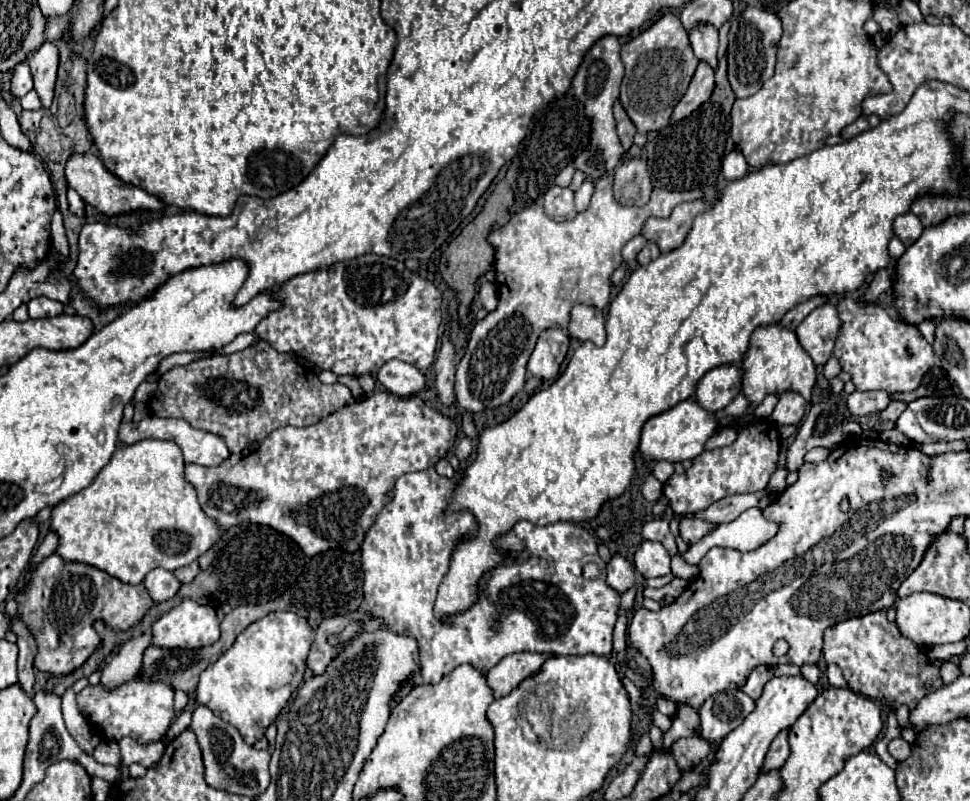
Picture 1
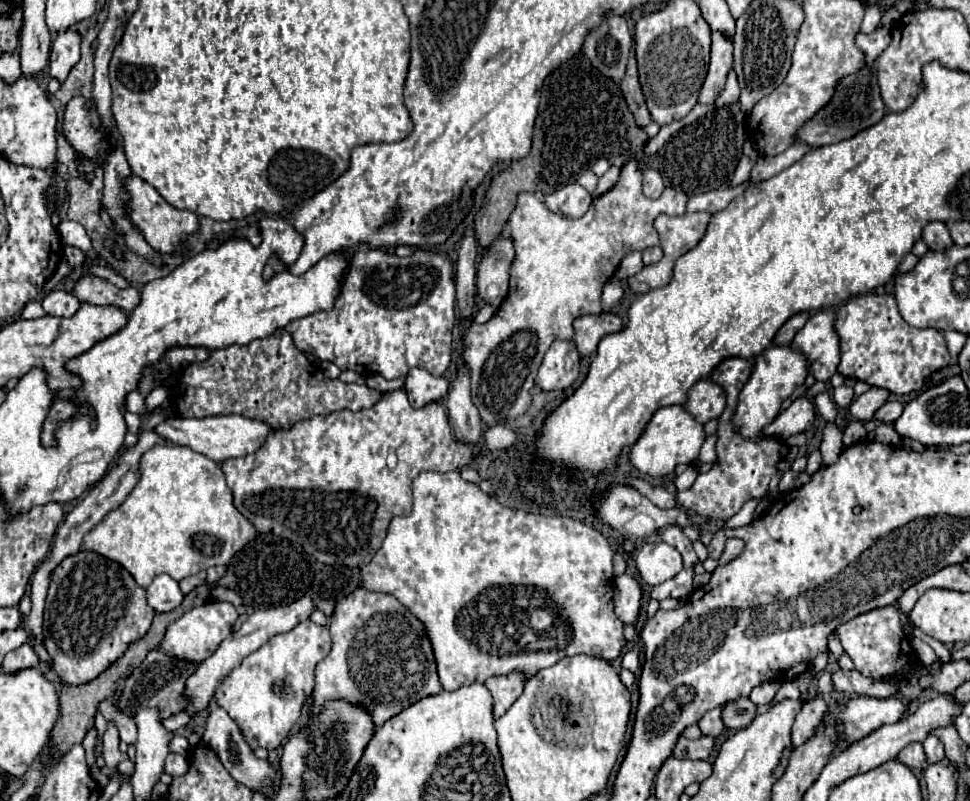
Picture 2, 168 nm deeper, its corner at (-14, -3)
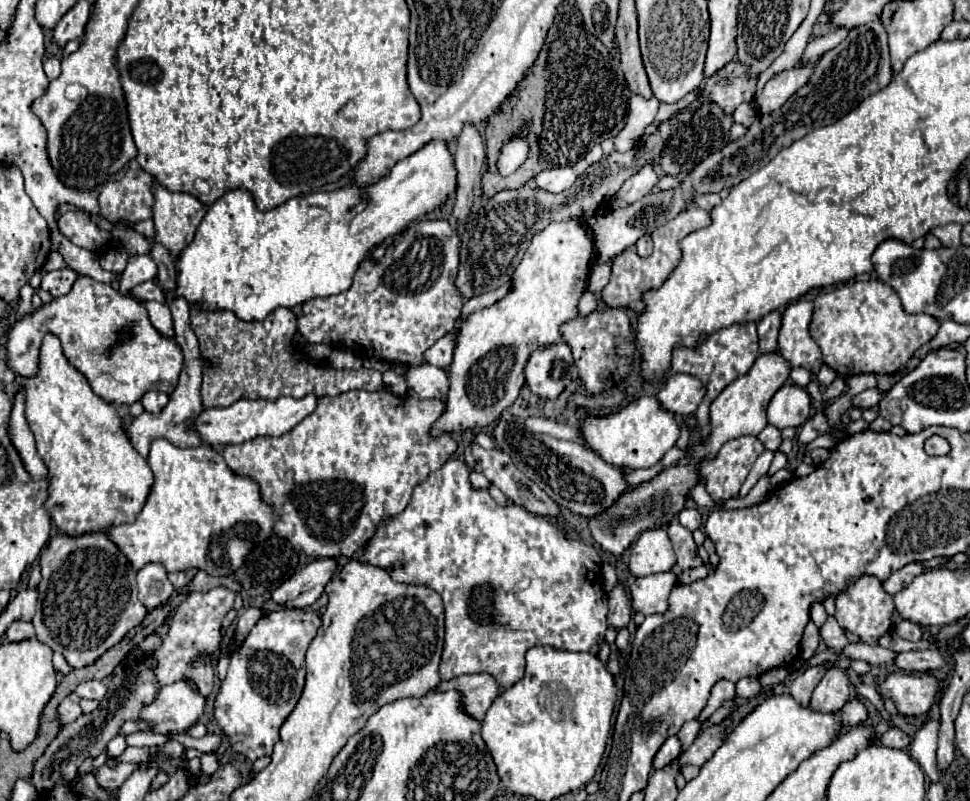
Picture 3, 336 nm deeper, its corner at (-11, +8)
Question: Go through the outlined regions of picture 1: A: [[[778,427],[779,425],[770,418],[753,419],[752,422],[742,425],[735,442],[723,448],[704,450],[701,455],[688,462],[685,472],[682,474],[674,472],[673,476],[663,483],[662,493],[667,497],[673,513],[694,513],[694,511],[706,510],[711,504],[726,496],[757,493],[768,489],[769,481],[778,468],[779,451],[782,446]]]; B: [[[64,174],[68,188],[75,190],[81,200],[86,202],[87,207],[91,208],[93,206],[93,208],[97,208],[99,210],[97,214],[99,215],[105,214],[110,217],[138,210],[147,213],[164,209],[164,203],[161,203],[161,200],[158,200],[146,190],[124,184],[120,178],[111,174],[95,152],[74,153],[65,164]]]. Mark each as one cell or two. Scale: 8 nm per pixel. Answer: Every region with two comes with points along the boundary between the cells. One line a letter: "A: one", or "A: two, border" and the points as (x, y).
A: one
B: one

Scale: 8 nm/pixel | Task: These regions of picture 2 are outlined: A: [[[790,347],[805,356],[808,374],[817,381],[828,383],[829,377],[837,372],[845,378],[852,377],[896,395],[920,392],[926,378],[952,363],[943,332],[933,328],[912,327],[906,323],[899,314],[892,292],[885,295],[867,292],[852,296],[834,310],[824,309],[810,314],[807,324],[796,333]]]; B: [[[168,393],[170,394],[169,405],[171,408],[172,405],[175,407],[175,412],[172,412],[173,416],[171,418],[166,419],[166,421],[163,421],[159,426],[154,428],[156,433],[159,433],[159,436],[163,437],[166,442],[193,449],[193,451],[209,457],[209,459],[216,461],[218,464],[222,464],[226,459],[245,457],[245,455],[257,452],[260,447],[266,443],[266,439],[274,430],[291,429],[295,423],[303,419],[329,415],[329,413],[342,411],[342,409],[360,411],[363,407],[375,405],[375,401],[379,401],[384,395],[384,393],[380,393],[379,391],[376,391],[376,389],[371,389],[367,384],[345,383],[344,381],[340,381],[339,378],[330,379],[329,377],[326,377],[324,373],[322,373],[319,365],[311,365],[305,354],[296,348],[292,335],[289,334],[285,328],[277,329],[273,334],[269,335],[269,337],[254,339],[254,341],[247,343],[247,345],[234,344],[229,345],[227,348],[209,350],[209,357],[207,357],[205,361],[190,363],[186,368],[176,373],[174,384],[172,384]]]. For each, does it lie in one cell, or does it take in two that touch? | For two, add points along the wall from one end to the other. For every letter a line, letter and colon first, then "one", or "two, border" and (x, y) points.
A: two, border (834, 310), (833, 327), (838, 339), (839, 350), (839, 361), (836, 371)
B: two, border (173, 415), (202, 417), (219, 414), (242, 414), (249, 418), (264, 421), (273, 430)

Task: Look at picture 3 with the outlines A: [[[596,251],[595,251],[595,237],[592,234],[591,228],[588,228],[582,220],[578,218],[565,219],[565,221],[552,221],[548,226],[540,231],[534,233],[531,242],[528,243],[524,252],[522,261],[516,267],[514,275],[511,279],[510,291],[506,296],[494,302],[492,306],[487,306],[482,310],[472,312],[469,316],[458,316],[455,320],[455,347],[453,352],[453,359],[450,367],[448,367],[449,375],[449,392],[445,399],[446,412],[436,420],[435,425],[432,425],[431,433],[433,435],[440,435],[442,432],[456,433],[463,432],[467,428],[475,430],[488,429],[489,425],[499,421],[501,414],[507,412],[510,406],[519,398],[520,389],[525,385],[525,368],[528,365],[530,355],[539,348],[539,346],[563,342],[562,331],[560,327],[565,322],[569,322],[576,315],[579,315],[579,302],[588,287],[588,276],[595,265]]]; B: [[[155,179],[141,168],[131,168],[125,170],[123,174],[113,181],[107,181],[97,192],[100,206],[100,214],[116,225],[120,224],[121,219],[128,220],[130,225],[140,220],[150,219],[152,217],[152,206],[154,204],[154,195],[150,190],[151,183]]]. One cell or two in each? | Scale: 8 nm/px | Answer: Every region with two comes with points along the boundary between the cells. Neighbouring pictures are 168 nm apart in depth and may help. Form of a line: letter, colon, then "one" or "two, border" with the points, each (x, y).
A: one
B: one

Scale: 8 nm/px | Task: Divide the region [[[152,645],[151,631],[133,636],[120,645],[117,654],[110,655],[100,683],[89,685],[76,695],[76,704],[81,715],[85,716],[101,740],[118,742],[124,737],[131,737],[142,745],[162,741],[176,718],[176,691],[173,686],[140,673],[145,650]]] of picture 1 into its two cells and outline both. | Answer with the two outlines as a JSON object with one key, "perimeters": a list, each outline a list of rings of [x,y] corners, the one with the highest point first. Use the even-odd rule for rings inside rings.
{"perimeters":[[[[151,631],[133,636],[120,645],[118,653],[110,655],[108,666],[102,671],[101,685],[113,689],[140,673],[145,650],[152,645]]],[[[137,673],[136,676],[110,689],[105,685],[89,685],[76,695],[76,704],[93,731],[104,741],[118,742],[131,737],[142,745],[162,741],[176,718],[175,689],[165,682]]]]}

